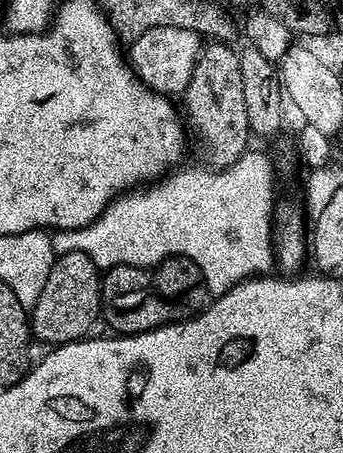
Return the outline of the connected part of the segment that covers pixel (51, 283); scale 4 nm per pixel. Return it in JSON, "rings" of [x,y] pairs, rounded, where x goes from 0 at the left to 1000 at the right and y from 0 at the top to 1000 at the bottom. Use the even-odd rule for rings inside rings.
{"rings":[[[219,552],[172,563],[146,592],[146,609],[134,616],[134,636],[122,636],[122,653],[111,653],[111,671],[87,687],[87,717],[96,748],[108,757],[143,755],[160,768],[192,755],[236,753],[277,715],[292,689],[292,589],[262,574],[257,561]]]}

